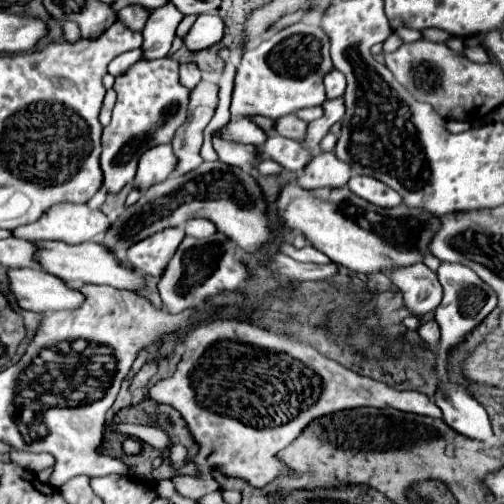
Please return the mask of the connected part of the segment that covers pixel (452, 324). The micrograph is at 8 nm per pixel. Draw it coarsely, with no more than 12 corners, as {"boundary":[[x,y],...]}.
{"boundary":[[442,263],[434,311],[450,349],[496,307],[496,293],[466,265]]}

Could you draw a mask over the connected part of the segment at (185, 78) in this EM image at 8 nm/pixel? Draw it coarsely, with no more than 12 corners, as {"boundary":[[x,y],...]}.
{"boundary":[[196,63],[180,65],[180,83],[194,89],[200,81]]}

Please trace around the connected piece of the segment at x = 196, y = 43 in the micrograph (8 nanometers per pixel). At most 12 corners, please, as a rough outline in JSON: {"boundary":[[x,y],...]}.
{"boundary":[[200,15],[184,37],[190,51],[220,41],[224,23],[218,15]]}

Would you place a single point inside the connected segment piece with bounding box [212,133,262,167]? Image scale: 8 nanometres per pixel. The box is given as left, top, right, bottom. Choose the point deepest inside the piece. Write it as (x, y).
(240, 155)

